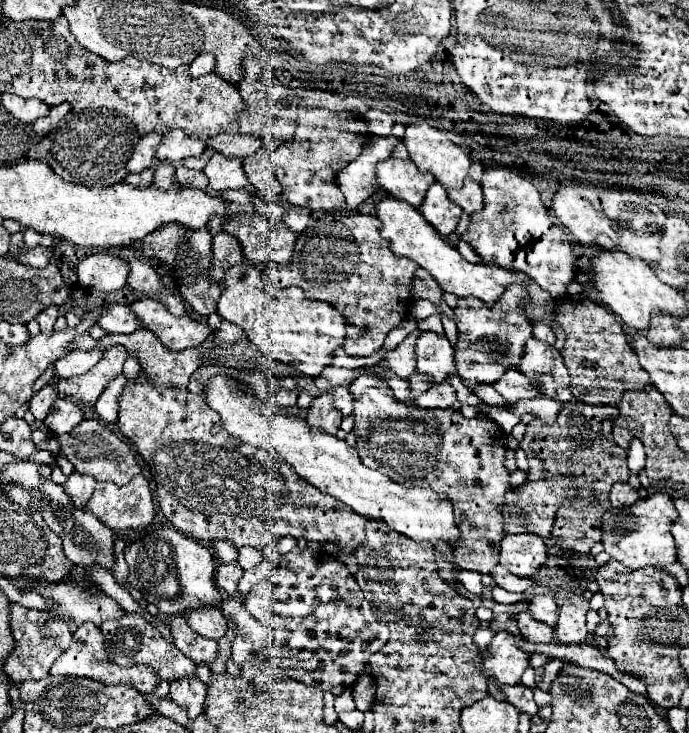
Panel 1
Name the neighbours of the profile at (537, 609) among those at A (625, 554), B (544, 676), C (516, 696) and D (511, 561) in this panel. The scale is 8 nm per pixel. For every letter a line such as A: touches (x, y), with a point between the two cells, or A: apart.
A: apart
B: apart
C: apart
D: apart

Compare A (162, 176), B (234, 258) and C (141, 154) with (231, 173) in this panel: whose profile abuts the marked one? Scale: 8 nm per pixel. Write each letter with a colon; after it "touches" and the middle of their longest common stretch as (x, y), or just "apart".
A: apart
B: apart
C: apart

